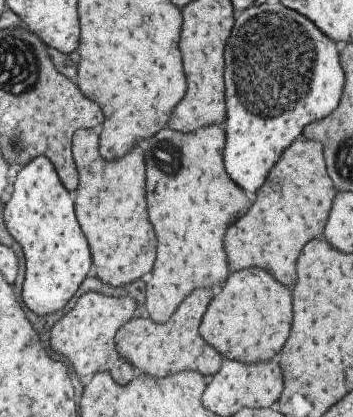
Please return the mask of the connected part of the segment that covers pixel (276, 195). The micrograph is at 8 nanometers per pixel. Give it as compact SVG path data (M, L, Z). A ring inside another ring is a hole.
M292 141L292 145L288 149L282 151L280 159L272 165L268 179L262 183L262 187L256 191L256 199L252 203L252 207L238 217L224 233L224 251L228 257L228 271L238 271L238 269L246 269L246 267L262 267L264 271L268 271L276 281L284 283L284 285L294 285L294 263L296 257L302 249L302 245L308 239L314 239L320 235L320 231L324 229L324 221L328 215L328 207L330 201L334 199L334 186L330 183L328 173L324 171L324 161L322 161L322 145L316 141Z

